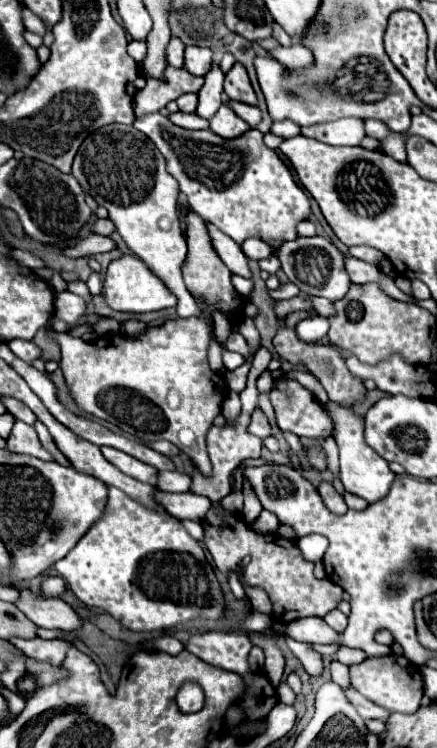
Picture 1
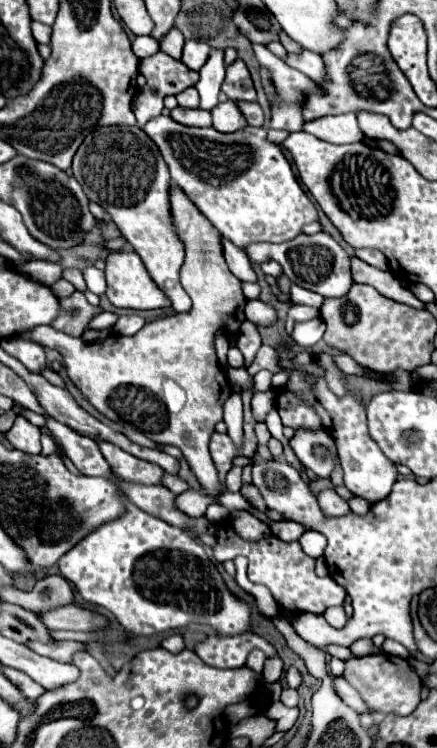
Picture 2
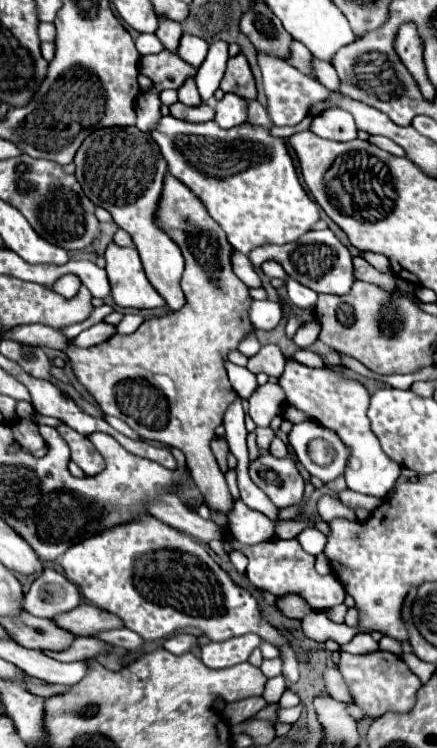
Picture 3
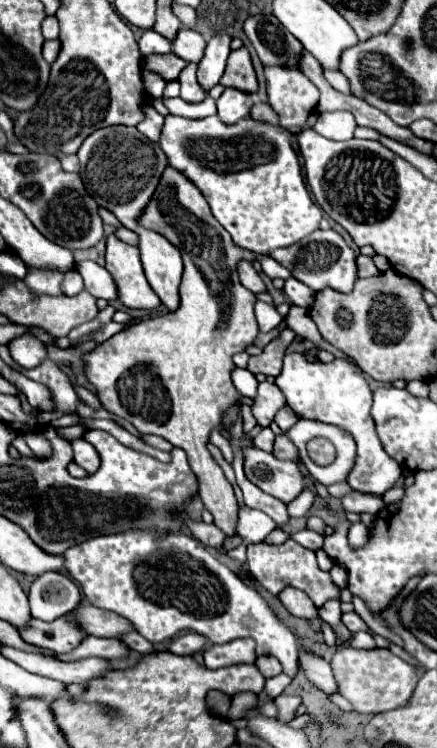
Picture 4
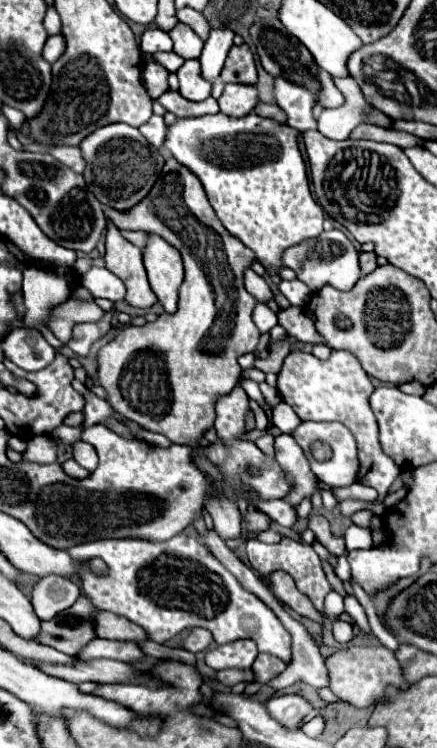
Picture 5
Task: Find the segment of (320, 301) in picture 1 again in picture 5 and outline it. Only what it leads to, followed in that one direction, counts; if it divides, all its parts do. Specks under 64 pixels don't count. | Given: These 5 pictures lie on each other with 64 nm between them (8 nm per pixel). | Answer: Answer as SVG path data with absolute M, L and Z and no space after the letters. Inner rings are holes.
M292 280L292 282L280 282L280 292L290 300L290 304L294 306L304 306L308 304L308 300L312 298L312 290L308 286L304 286L300 280Z

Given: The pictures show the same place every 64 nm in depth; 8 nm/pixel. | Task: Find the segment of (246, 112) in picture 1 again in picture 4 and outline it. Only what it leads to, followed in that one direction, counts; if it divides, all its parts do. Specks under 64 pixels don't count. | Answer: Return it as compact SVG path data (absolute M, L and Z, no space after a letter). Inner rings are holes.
M256 102L256 104L252 106L252 110L250 110L250 118L260 120L260 122L266 122L266 124L278 124L278 116L276 116L276 112L274 112L268 104L264 104L264 102Z

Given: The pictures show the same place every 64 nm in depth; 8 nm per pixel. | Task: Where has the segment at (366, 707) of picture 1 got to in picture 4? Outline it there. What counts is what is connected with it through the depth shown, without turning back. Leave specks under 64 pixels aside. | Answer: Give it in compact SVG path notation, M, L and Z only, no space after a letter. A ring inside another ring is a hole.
M302 652L300 666L304 668L308 680L312 680L322 692L326 692L328 696L338 694L338 684L336 684L336 678L332 674L332 666L328 662L324 662L322 658L318 658L310 652Z

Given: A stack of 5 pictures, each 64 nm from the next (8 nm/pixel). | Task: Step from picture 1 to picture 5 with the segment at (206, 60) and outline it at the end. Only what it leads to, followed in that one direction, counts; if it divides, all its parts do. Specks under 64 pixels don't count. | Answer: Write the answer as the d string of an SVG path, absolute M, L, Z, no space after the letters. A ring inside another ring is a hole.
M176 24L176 28L170 32L170 38L174 40L174 52L184 60L200 58L204 42L200 40L200 36L196 36L196 32L192 32L192 28L188 28L186 24Z

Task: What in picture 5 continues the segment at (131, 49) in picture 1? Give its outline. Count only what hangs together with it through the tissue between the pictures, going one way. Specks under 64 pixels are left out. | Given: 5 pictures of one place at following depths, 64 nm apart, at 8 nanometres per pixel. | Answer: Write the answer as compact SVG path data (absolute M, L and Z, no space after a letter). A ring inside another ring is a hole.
M148 28L142 34L140 40L140 50L142 54L156 54L156 52L170 52L172 50L172 40L166 32L160 28Z

